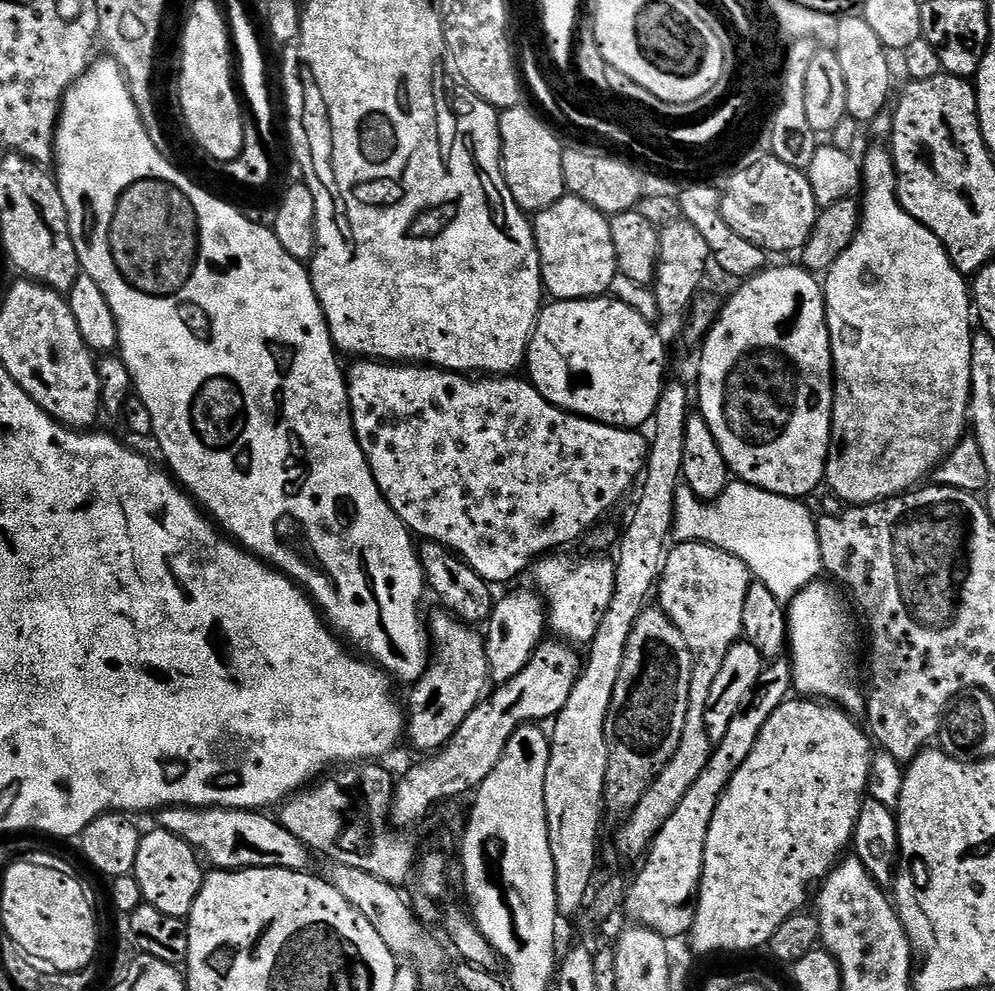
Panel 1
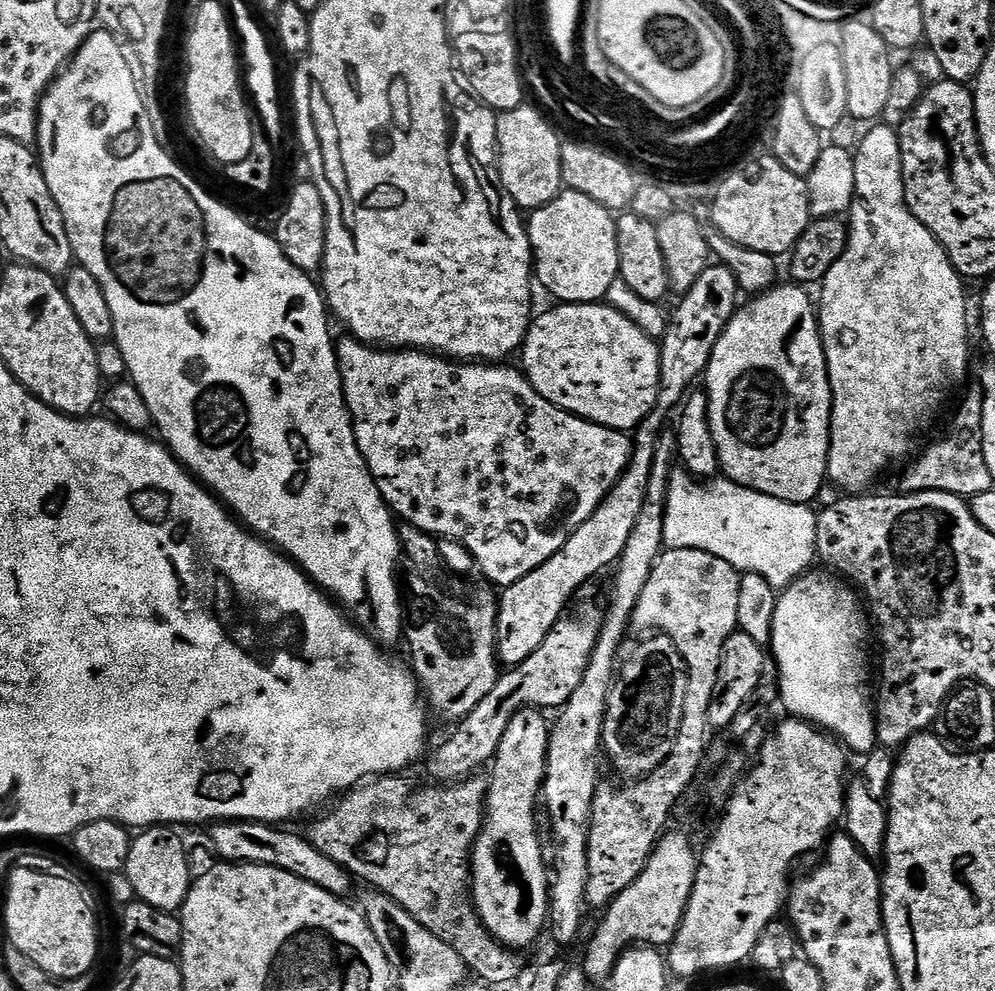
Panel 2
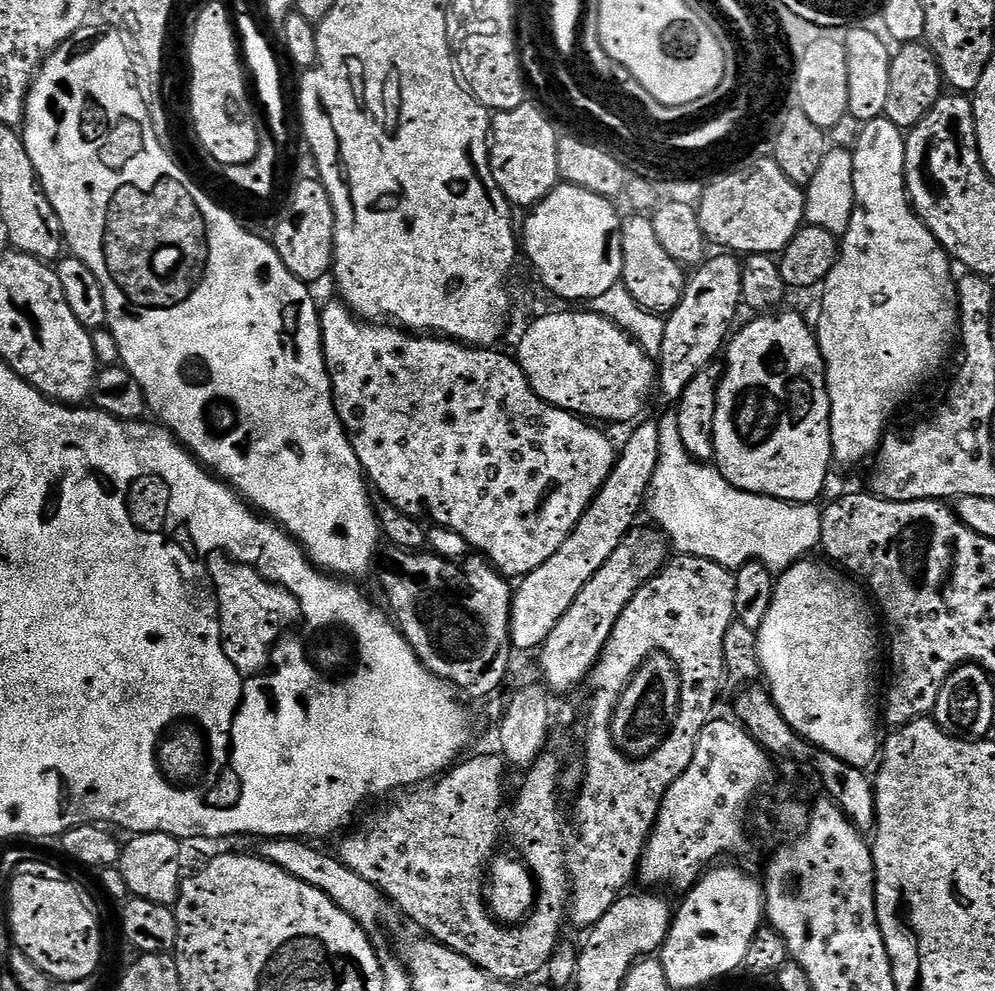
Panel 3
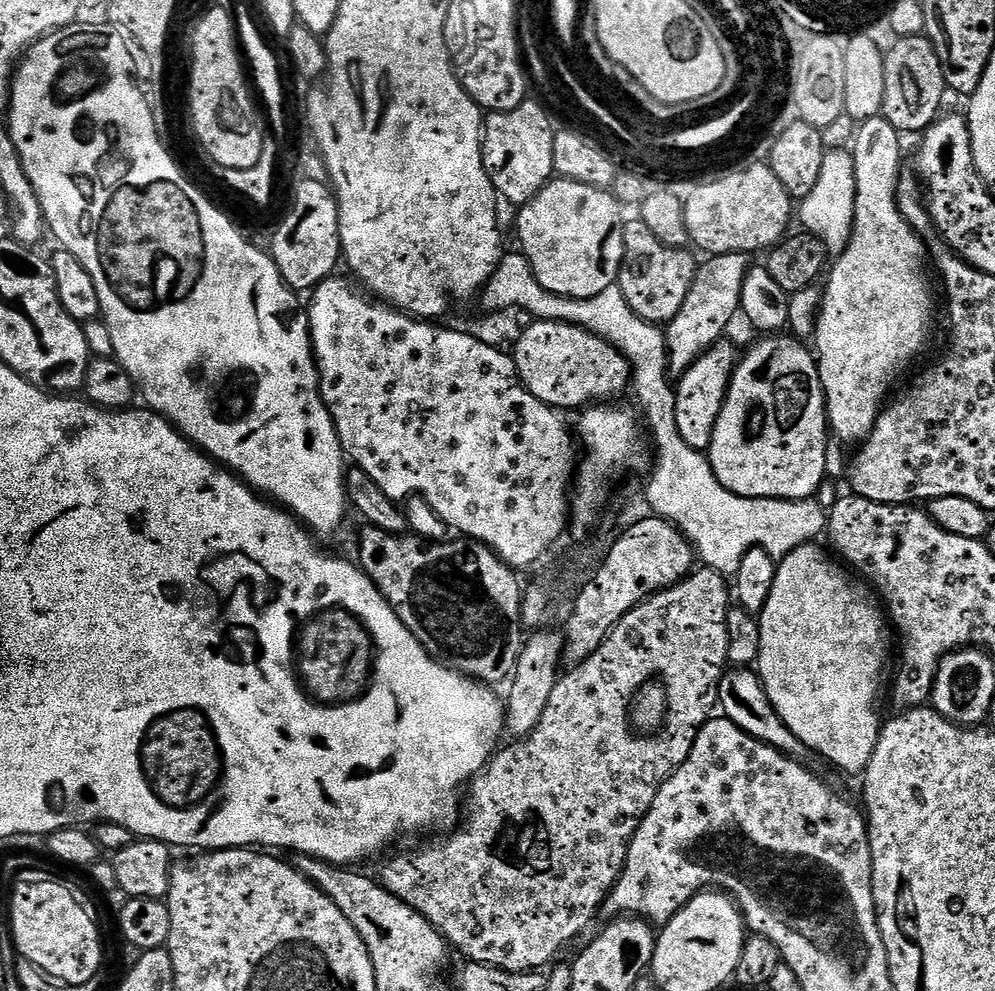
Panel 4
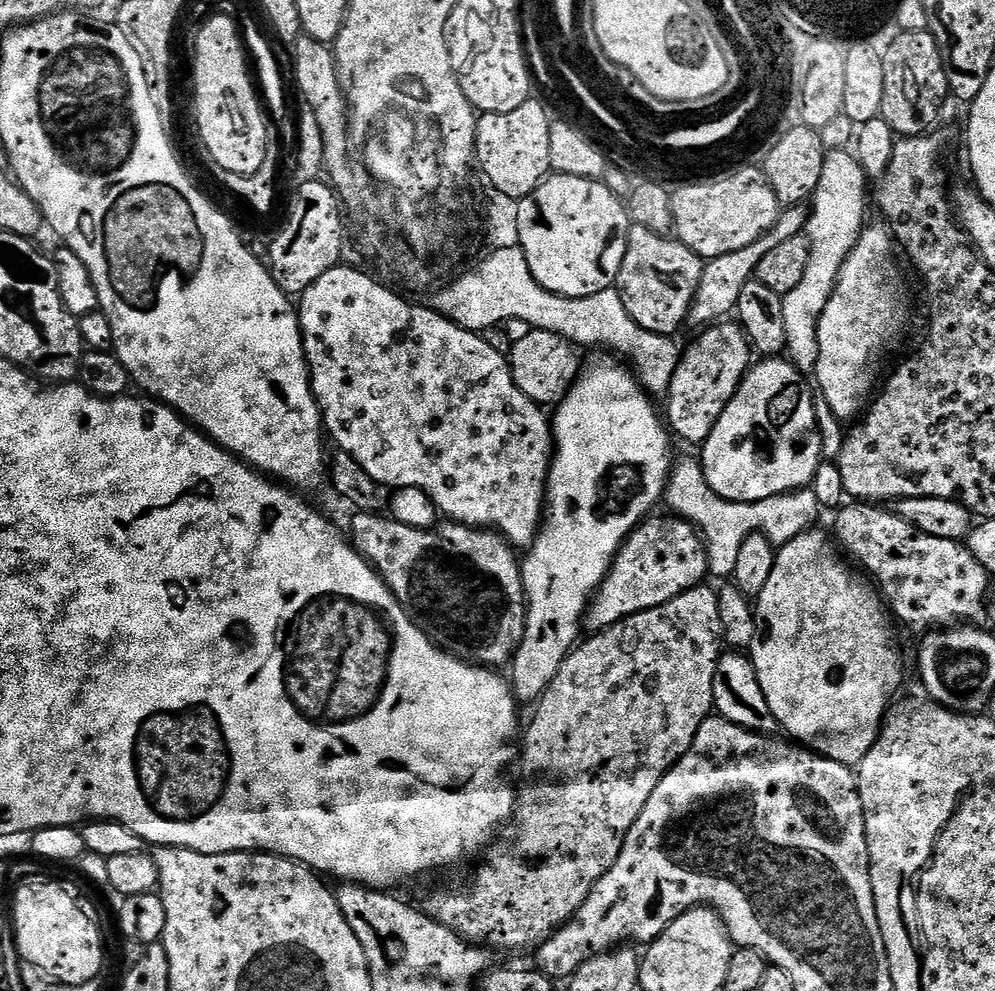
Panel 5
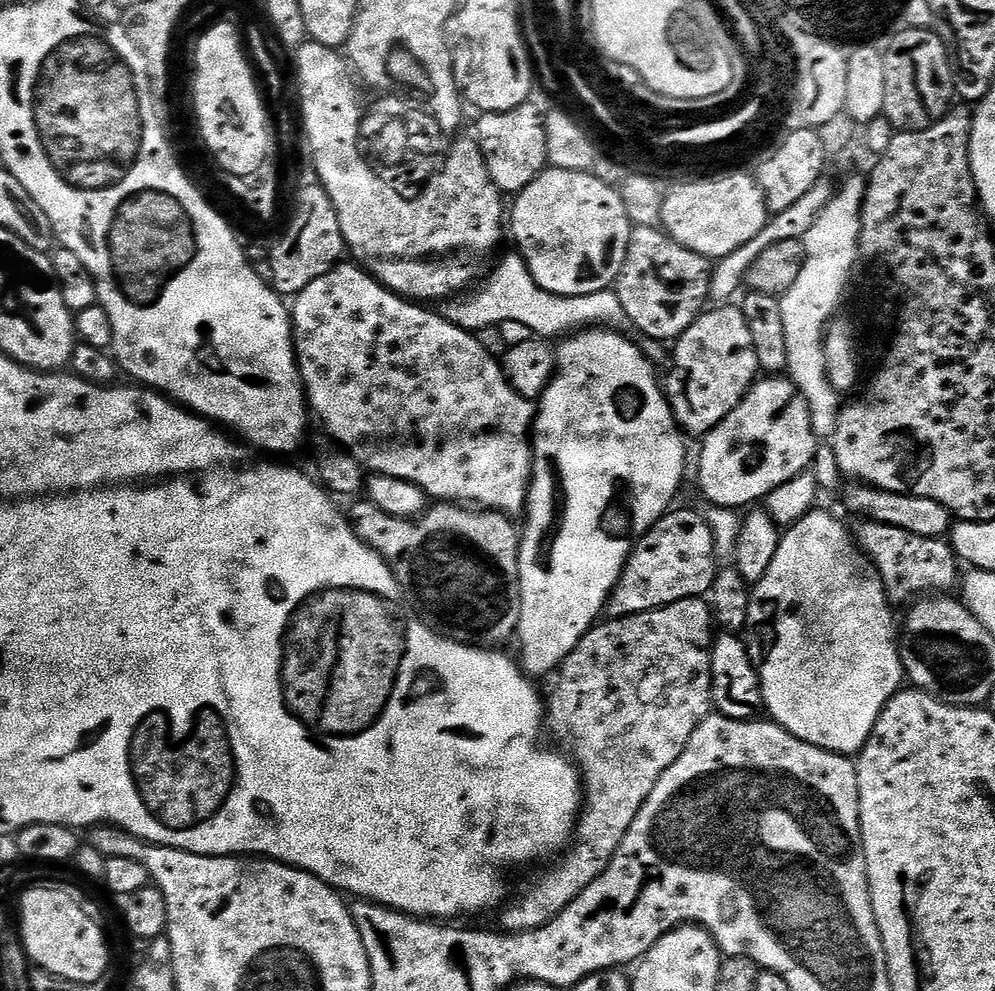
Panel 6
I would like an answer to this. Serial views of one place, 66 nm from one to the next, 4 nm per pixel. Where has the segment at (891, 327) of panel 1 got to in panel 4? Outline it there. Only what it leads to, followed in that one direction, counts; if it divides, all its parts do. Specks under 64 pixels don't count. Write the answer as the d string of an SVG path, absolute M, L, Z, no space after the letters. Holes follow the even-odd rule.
M883 114L870 118L869 120L859 121L856 129L856 137L852 139L850 145L850 151L854 158L854 178L856 179L856 213L854 214L854 226L852 227L850 242L846 246L846 250L841 256L835 257L834 263L827 273L826 281L828 280L828 285L823 285L820 310L816 318L814 355L816 365L820 371L820 381L822 382L822 390L824 391L824 403L828 406L828 427L831 435L835 437L835 439L843 441L843 443L848 446L851 446L851 444L853 444L853 446L859 445L870 434L870 430L876 424L876 419L880 417L882 405L889 399L888 391L891 390L892 383L911 366L912 359L927 346L928 335L932 332L932 288L928 285L927 274L924 273L926 244L921 236L912 229L910 222L906 222L906 218L898 210L898 202L896 201L896 190L902 175L900 163L904 160L904 148L900 145L900 140L902 140L902 133L894 130L894 126L890 126L890 122L886 122Z

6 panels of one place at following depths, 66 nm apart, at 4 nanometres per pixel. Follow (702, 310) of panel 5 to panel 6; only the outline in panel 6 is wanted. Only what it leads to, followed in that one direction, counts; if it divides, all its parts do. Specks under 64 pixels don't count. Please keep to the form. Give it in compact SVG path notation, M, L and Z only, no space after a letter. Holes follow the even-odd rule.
M822 178L818 182L814 182L814 186L811 190L809 190L804 197L798 198L798 202L792 203L788 209L777 212L769 218L762 230L759 231L754 238L751 238L750 242L746 242L746 246L739 247L733 254L726 255L723 259L717 261L713 265L712 277L710 278L709 297L716 302L731 301L728 299L730 299L736 291L739 293L741 289L745 287L750 266L752 266L755 259L762 254L762 250L774 246L774 242L803 240L804 235L810 230L810 226L817 214L832 200L833 191L834 184L831 184L828 178Z

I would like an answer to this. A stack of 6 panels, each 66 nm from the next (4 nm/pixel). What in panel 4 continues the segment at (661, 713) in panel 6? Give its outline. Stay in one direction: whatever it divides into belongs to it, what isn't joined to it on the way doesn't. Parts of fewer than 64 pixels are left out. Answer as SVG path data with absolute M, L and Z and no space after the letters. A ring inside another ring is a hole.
M703 566L697 567L692 573L684 580L678 581L674 586L670 586L666 590L656 593L655 596L648 597L647 600L643 600L634 610L630 610L617 624L610 630L610 634L602 642L602 646L598 646L598 650L594 650L594 654L590 654L590 658L586 658L580 664L571 665L567 670L557 679L553 692L550 694L550 702L546 706L546 710L542 712L542 718L538 718L538 726L534 726L534 730L529 732L527 736L523 737L516 745L513 746L509 752L501 751L499 754L493 755L492 759L488 761L484 771L480 772L477 776L473 776L470 783L467 785L466 792L468 791L468 800L466 796L466 807L462 812L462 823L455 830L449 831L443 838L432 838L429 844L424 844L417 850L413 856L396 856L384 869L381 870L380 876L378 875L379 883L383 884L384 889L390 894L394 894L402 902L406 902L406 906L410 906L418 914L422 914L422 918L426 918L426 922L430 922L430 926L434 926L440 931L440 935L448 941L449 945L453 949L456 948L465 957L465 961L473 964L489 964L491 968L497 968L498 970L506 970L507 972L531 972L533 970L544 970L549 967L557 959L556 955L571 942L575 936L580 936L588 927L592 924L592 919L596 916L596 911L599 913L604 907L604 901L607 900L609 892L618 882L618 878L622 874L624 869L624 863L628 857L628 851L630 850L630 844L634 838L638 826L642 822L642 818L646 818L646 814L650 810L650 806L654 802L654 798L658 794L660 787L667 782L682 766L682 762L686 762L686 758L690 758L690 750L694 750L694 742L698 738L700 733L700 727L702 727L708 720L713 719L714 713L717 711L718 701L720 699L720 683L724 677L726 669L729 667L728 662L728 635L726 634L726 622L728 621L728 610L730 607L730 584L729 581L720 572L715 572L713 568L706 568ZM658 678L659 683L663 684L666 691L668 691L668 715L664 719L664 726L659 732L655 734L637 734L630 719L630 713L632 711L632 701L636 698L636 693L644 687L645 684L655 681Z

